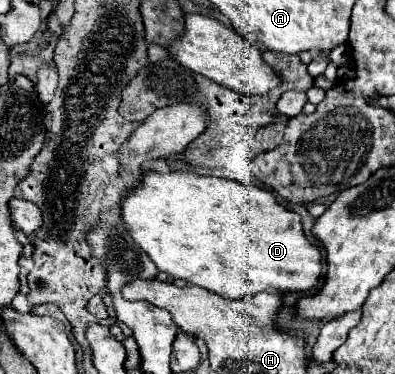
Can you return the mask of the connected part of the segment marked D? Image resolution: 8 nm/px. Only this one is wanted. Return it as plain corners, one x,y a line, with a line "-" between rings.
150,171
124,199
122,221
132,239
156,263
158,271
174,279
186,279
226,299
244,299
260,291
310,291
318,285
322,275
320,249
306,239
300,215
280,205
274,193
262,187
194,173
172,171
164,175

